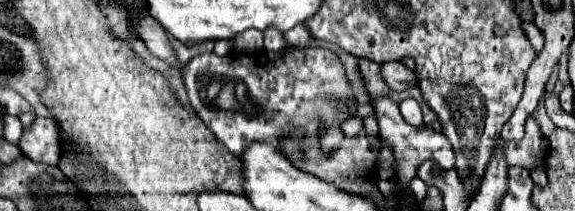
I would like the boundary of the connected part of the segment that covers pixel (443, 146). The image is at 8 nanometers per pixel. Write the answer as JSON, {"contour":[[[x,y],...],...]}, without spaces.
{"contour":[[[388,97],[374,99],[372,105],[374,105],[376,115],[378,115],[380,139],[386,141],[392,147],[392,151],[394,151],[394,161],[396,161],[394,169],[396,169],[396,185],[398,187],[406,187],[410,183],[410,179],[416,175],[416,165],[422,163],[422,161],[426,161],[426,159],[434,159],[444,169],[452,169],[456,165],[454,149],[452,149],[448,137],[442,131],[434,131],[428,125],[414,127],[414,125],[406,123],[404,117],[398,111],[398,105],[392,99],[388,99]]]}

